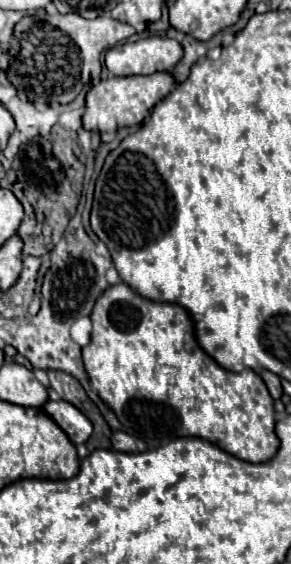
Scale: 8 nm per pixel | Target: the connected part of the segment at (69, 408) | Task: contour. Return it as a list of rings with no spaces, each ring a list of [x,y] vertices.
[[[46,401],[44,411],[60,425],[60,429],[70,437],[74,445],[84,443],[92,435],[92,423],[68,401]]]

